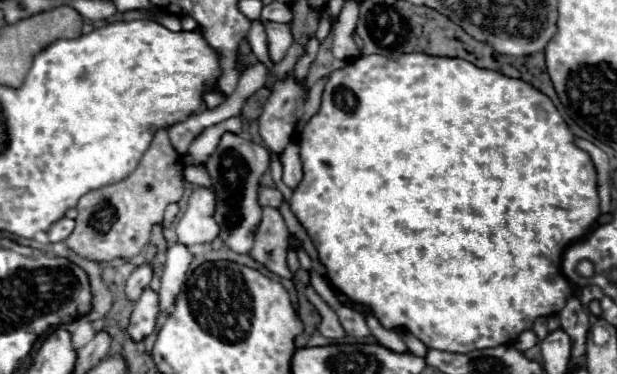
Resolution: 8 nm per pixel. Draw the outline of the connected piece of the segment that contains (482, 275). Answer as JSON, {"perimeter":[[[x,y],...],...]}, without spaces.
{"perimeter":[[[410,53],[410,55],[402,55],[398,59],[386,59],[384,55],[360,55],[358,59],[350,61],[346,67],[334,71],[328,77],[328,81],[324,85],[324,93],[322,93],[320,111],[306,123],[306,127],[300,133],[300,161],[302,161],[302,167],[304,167],[304,179],[300,181],[300,185],[292,193],[290,209],[298,217],[298,221],[304,225],[304,229],[310,235],[310,239],[318,245],[320,263],[326,267],[326,273],[328,273],[332,285],[338,291],[342,291],[348,299],[352,299],[354,303],[366,305],[378,317],[378,321],[382,323],[384,329],[390,329],[390,331],[404,329],[404,331],[412,333],[414,337],[418,337],[426,347],[482,347],[482,349],[488,349],[488,347],[498,347],[498,345],[512,345],[522,331],[532,329],[532,323],[538,317],[558,313],[564,307],[566,299],[572,295],[570,281],[566,279],[566,275],[560,269],[562,255],[564,255],[568,243],[574,243],[574,241],[582,239],[590,231],[590,227],[594,225],[594,221],[600,215],[600,209],[598,209],[600,199],[598,199],[596,167],[592,165],[590,155],[574,145],[574,135],[568,129],[568,125],[564,123],[564,119],[558,113],[558,109],[554,107],[554,103],[544,93],[540,93],[538,89],[534,89],[530,83],[526,83],[522,79],[510,79],[510,77],[500,75],[496,71],[478,69],[476,65],[466,63],[464,59],[442,59],[442,57],[422,55],[422,53]]]}

